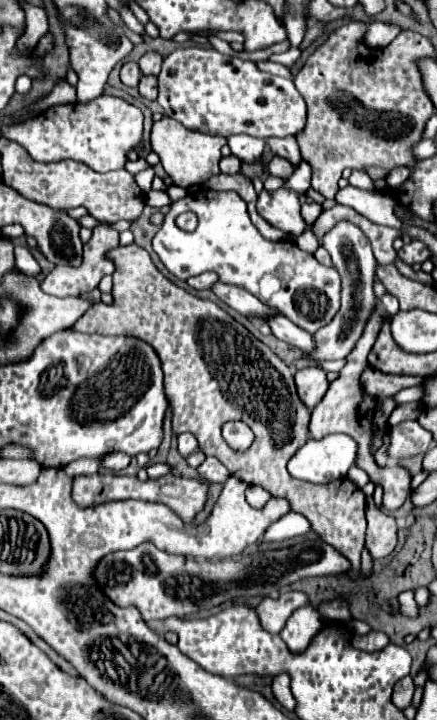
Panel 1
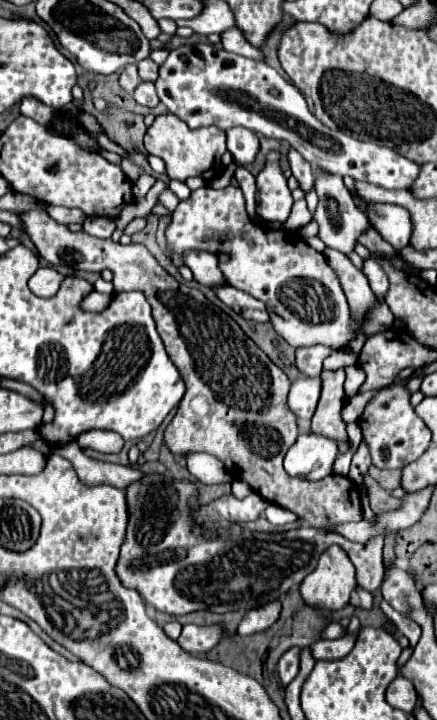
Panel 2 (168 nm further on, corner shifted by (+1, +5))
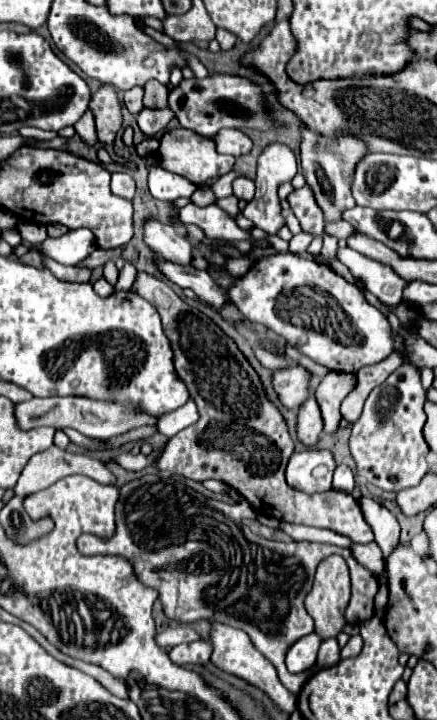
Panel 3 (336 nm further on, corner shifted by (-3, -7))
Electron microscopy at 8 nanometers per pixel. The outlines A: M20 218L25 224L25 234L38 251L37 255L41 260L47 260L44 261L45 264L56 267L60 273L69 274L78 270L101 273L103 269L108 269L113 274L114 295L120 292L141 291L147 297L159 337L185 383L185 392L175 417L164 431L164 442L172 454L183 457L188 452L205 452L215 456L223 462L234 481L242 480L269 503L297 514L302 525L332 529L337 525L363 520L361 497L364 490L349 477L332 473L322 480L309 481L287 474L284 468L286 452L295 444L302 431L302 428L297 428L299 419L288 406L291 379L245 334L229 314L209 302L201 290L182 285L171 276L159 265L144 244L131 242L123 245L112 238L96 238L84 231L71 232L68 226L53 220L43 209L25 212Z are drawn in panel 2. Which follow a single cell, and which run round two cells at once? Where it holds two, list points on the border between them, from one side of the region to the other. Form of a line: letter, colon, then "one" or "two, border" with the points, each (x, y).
A: one

